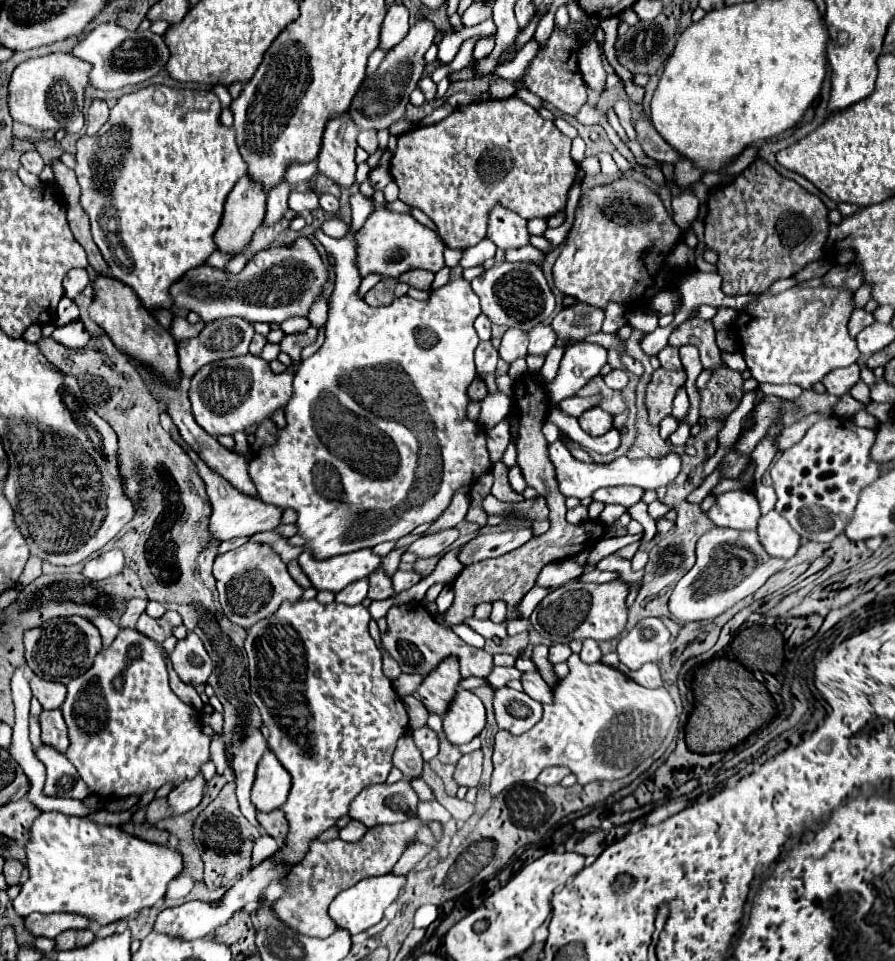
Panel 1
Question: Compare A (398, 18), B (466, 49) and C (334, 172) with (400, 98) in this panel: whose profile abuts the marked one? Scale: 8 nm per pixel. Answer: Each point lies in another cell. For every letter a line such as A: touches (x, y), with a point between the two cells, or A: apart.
A: touches (400, 41)
B: apart
C: touches (353, 120)

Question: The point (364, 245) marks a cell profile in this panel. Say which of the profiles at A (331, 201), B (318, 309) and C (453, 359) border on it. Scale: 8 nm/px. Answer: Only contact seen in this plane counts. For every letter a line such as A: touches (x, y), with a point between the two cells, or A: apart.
A: apart
B: apart
C: touches (355, 243)

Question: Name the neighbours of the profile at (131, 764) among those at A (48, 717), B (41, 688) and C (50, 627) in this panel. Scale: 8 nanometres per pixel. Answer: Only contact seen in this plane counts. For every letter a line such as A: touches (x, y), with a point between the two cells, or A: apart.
A: touches (67, 730)
B: touches (65, 696)
C: touches (88, 669)

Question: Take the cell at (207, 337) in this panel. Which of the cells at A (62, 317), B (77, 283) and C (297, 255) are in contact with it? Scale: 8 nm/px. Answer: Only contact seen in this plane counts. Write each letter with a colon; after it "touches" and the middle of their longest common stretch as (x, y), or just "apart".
A: apart
B: apart
C: touches (231, 317)

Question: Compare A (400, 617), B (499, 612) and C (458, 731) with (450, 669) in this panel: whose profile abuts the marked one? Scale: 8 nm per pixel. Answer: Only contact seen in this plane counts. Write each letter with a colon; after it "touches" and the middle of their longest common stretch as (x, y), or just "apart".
A: touches (442, 661)
B: apart
C: touches (450, 701)

